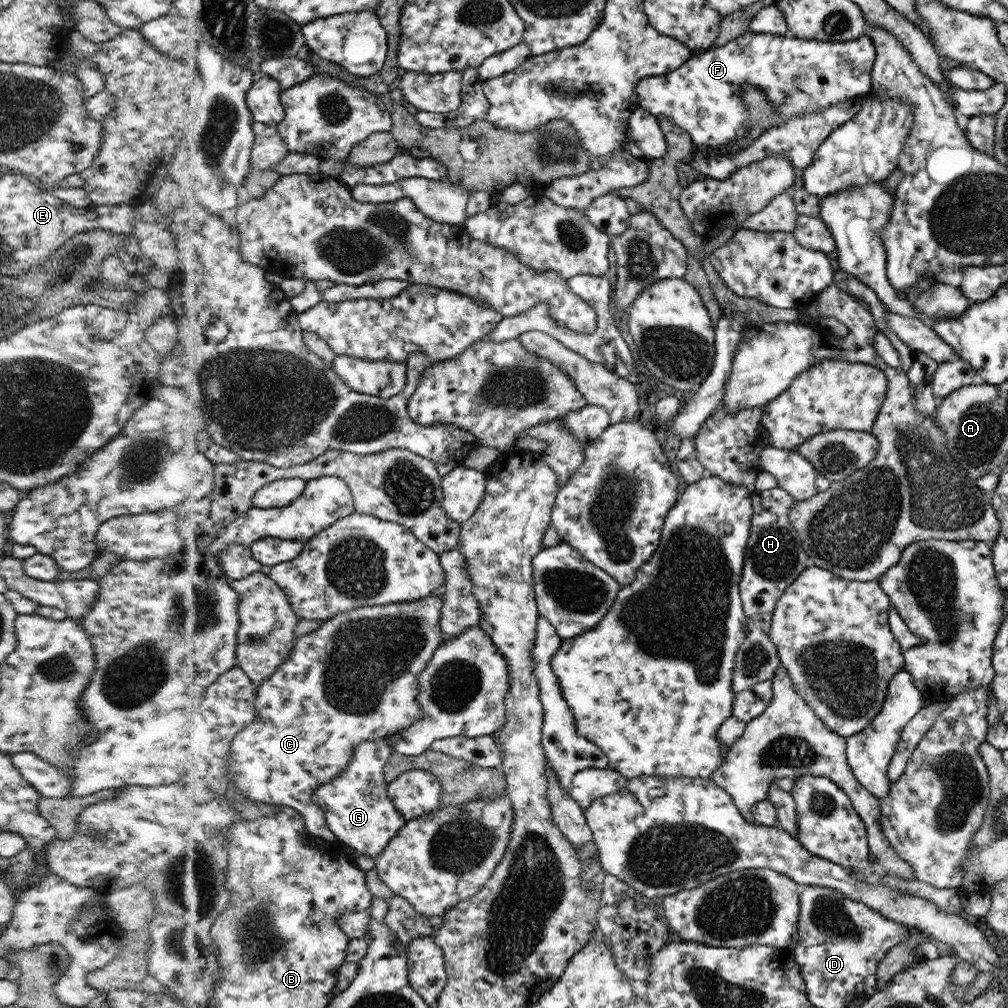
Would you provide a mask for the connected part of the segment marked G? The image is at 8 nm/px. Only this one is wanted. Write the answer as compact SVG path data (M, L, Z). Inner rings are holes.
M387 738L362 742L354 750L354 759L349 766L339 776L319 786L312 796L312 801L325 812L329 828L334 832L337 840L343 842L345 846L350 846L366 854L375 861L387 848L389 841L393 840L409 822L409 820L405 820L401 811L397 810L396 803L388 795L389 782L385 778L384 770L393 752Z

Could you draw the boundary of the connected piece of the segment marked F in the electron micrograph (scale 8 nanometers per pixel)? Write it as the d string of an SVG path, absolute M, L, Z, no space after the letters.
M745 31L741 36L718 47L709 47L698 51L688 58L684 64L665 76L641 78L635 84L639 106L656 118L664 116L690 137L694 148L704 146L725 145L731 141L741 140L750 130L752 122L750 112L742 101L742 88L745 85L763 90L768 102L777 104L780 116L776 124L788 122L793 116L809 114L816 108L827 108L829 105L844 100L864 97L871 90L872 62L876 51L872 39L861 35L847 42L821 42L809 39L799 39L790 35L753 34Z

